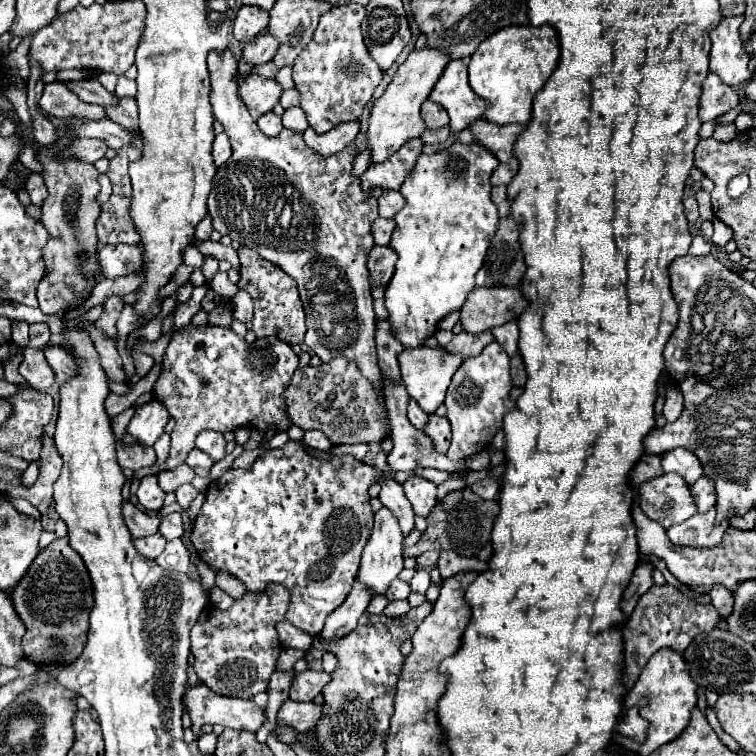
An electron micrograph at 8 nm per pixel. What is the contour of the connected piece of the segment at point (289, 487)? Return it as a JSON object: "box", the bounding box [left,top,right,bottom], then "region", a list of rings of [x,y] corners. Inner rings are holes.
{"box":[192,440,450,636],"region":[[[288,440],[282,448],[264,452],[250,468],[230,468],[222,478],[208,486],[206,500],[192,520],[192,544],[204,564],[208,564],[214,572],[230,572],[246,586],[246,592],[262,594],[270,584],[286,586],[290,590],[290,606],[284,620],[298,630],[316,636],[320,634],[326,616],[334,612],[352,590],[360,556],[374,522],[368,488],[382,475],[399,484],[413,475],[430,478],[436,484],[450,476],[448,472],[438,472],[433,468],[386,474],[356,460],[354,456],[316,458],[302,446],[302,442]]]}

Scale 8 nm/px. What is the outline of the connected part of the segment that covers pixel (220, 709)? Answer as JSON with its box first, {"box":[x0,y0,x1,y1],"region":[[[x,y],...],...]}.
{"box":[182,682,264,738],"region":[[[186,682],[184,694],[182,694],[182,704],[188,710],[192,718],[191,730],[199,738],[202,730],[202,724],[222,724],[224,728],[234,728],[234,730],[250,730],[256,732],[262,722],[264,722],[264,708],[258,708],[252,700],[240,700],[240,698],[230,698],[230,696],[220,696],[212,692],[208,686],[202,682],[190,684]]]}

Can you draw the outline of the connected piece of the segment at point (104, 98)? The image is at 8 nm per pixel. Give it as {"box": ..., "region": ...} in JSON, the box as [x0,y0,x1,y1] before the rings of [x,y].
{"box":[68,80,118,106],"region":[[[82,80],[82,82],[68,82],[68,88],[78,94],[80,100],[100,106],[116,106],[118,96],[114,92],[108,92],[98,80]]]}

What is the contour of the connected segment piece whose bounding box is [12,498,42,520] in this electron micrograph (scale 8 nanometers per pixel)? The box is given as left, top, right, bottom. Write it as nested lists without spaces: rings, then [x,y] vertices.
[[[12,500],[12,504],[16,506],[16,510],[18,512],[22,512],[22,514],[26,514],[26,516],[32,516],[32,518],[36,518],[36,520],[40,520],[42,518],[42,514],[28,502],[28,500]]]

